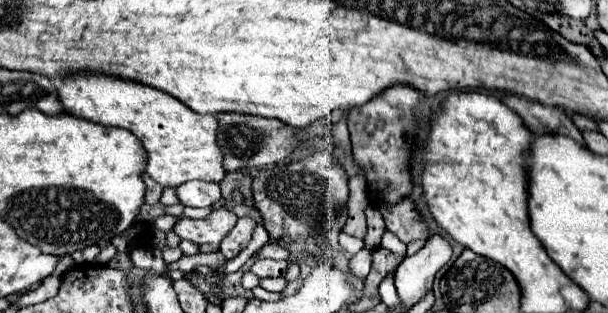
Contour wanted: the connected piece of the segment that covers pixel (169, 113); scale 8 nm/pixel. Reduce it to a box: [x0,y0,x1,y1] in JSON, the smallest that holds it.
[55,73,225,187]

